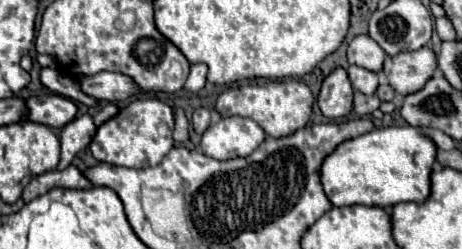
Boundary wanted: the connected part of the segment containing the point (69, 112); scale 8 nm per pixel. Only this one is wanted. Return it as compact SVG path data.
M57 94L31 96L25 100L25 108L25 118L29 122L39 122L51 128L63 128L77 114L77 106L69 98Z

